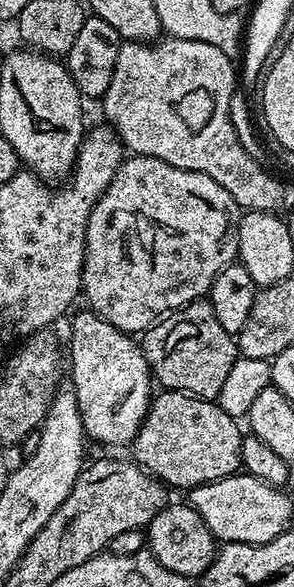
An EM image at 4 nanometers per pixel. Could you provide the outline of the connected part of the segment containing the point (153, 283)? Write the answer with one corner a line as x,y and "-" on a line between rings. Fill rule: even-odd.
131,154
129,157
123,158
122,163
116,169
116,173
108,185
108,189
102,192
102,196
99,199
95,199
94,208
90,210
90,216
88,217
81,294
84,299
86,295
87,301
90,302
87,303
89,310
99,315
102,319
107,319
109,323
116,325
124,332
135,333
134,331
138,331
137,333
142,333
151,325
157,323
167,313
173,313
179,307
186,307
189,303
201,300
209,292
214,278
230,262
238,259
239,216
237,214
234,215
234,211
236,212
236,204
232,196
220,185
216,185
216,181
212,181
212,177
208,177
204,173
176,169
156,157
148,157
147,155

